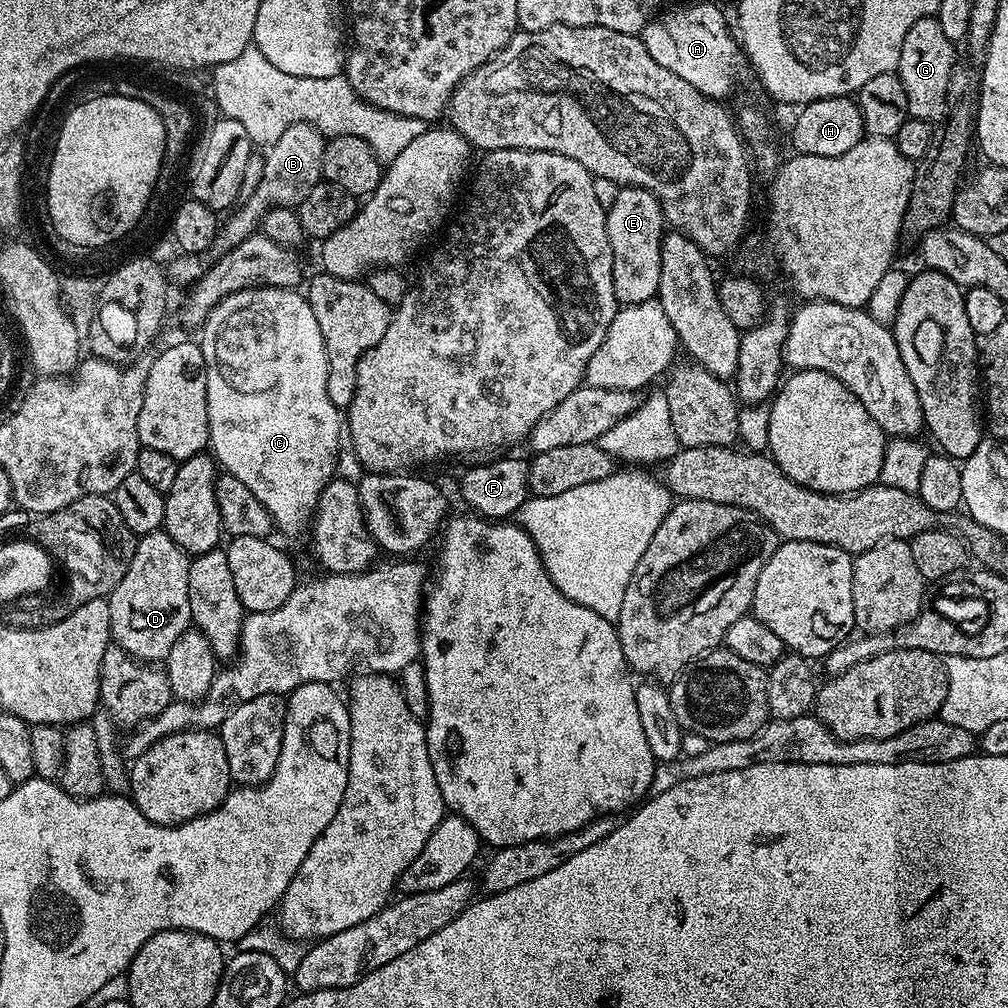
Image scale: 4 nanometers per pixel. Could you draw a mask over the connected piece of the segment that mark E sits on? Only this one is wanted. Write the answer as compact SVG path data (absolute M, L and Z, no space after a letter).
M624 186L606 209L608 237L612 251L614 294L621 305L646 302L656 296L658 274L662 270L660 241L666 231L666 217L659 198L645 188Z

